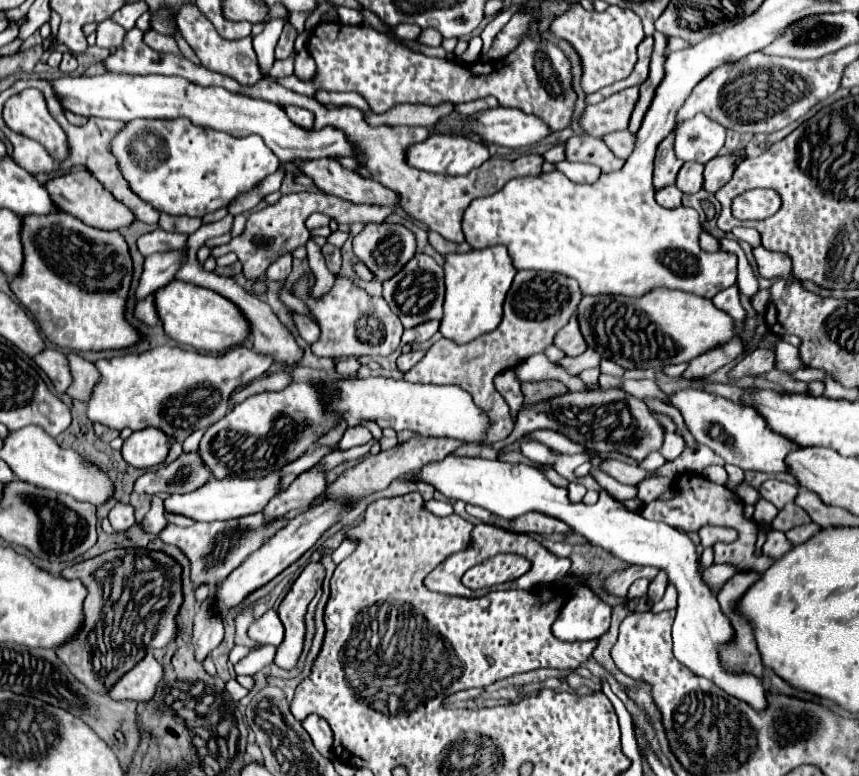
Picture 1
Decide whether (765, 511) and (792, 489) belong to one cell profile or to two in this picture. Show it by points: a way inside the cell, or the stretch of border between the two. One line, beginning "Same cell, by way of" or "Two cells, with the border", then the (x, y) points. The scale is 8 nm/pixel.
Two cells, with the border (759, 497), (774, 504), (774, 506), (778, 508), (779, 511)

